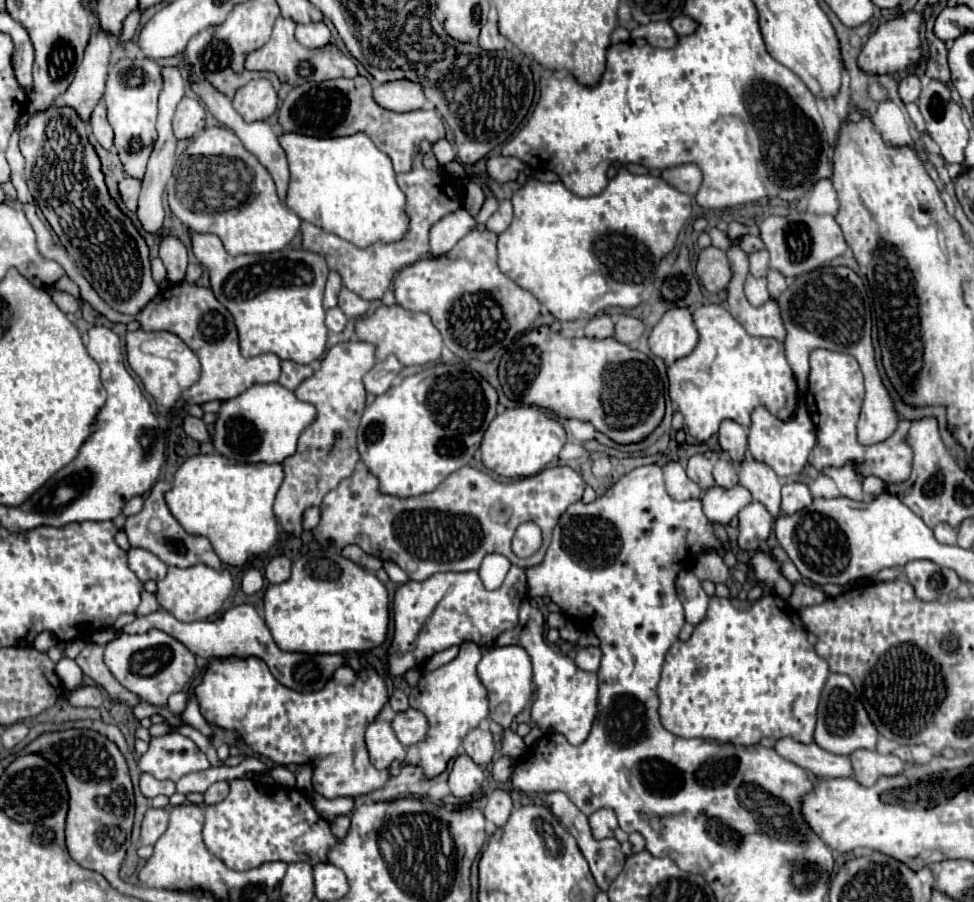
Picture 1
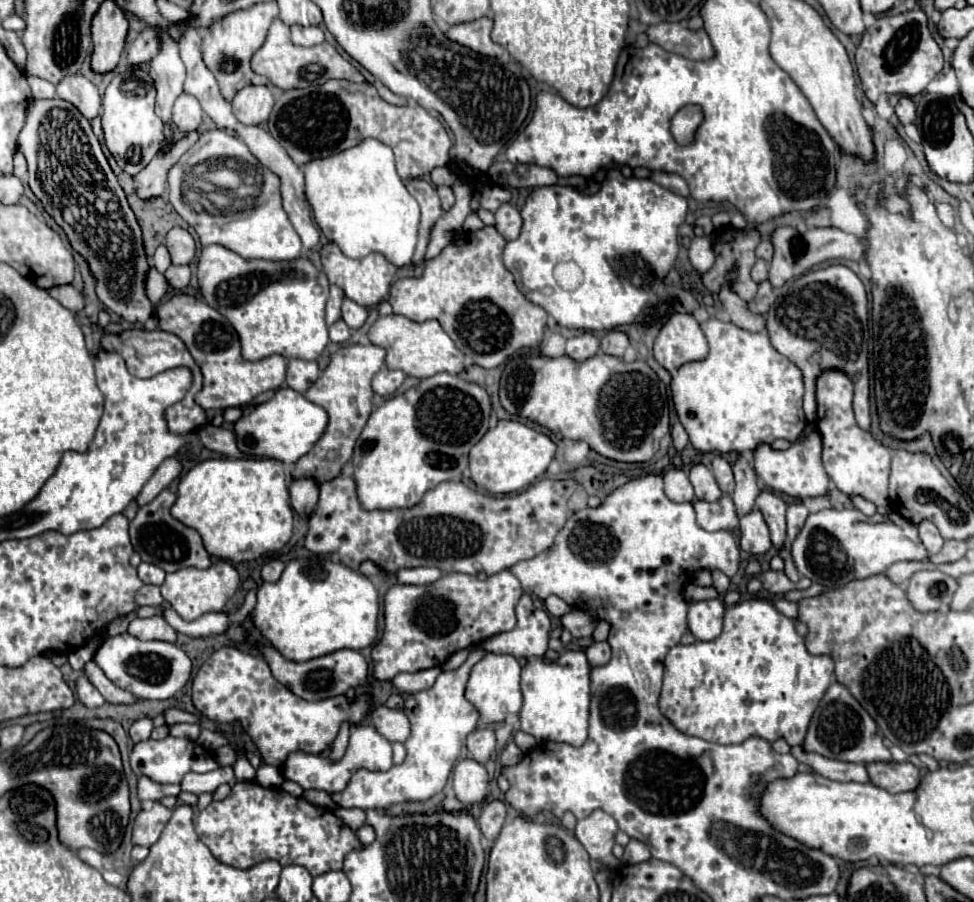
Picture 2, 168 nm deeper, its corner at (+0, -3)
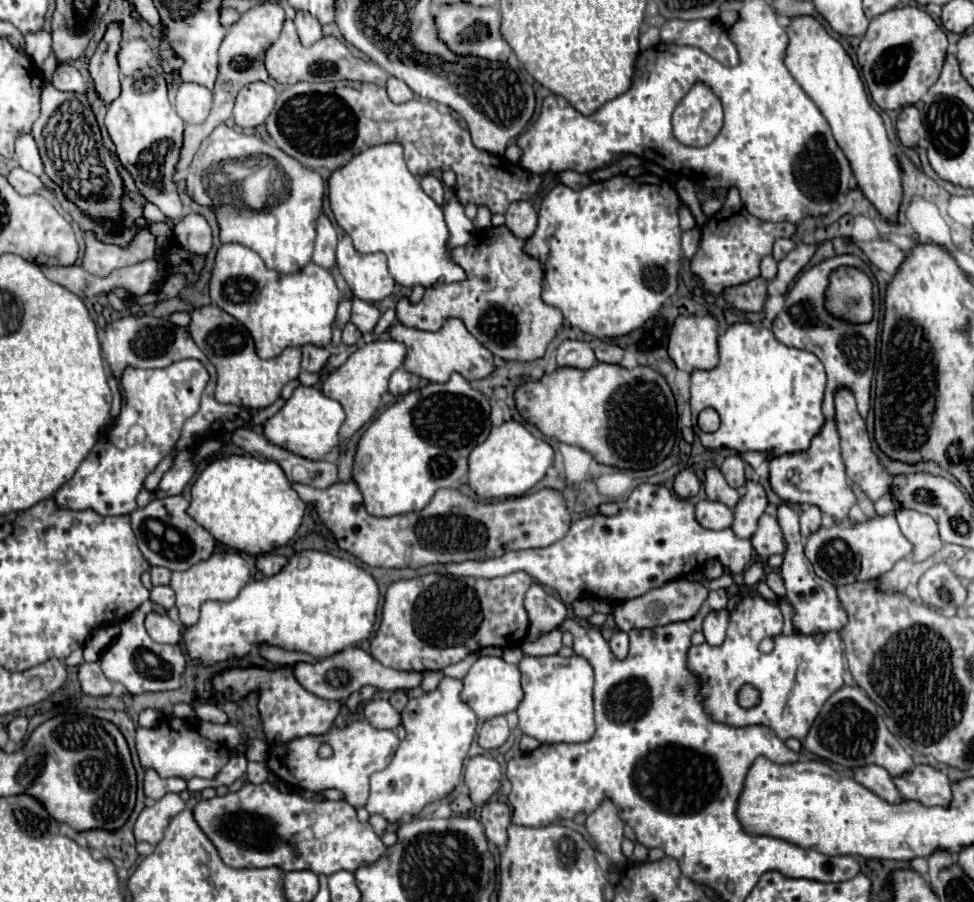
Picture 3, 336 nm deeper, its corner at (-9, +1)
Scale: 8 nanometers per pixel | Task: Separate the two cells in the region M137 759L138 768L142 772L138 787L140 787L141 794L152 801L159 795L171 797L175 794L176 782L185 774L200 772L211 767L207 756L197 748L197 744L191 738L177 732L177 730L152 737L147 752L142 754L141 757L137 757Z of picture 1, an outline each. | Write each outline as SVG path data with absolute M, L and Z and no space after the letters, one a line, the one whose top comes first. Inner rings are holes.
M177 730L152 737L147 752L137 759L140 772L173 783L185 774L211 767L207 756L197 748L197 744Z
M141 773L138 787L140 787L141 794L152 801L159 795L171 797L176 793L176 783L171 780L158 780L148 773Z

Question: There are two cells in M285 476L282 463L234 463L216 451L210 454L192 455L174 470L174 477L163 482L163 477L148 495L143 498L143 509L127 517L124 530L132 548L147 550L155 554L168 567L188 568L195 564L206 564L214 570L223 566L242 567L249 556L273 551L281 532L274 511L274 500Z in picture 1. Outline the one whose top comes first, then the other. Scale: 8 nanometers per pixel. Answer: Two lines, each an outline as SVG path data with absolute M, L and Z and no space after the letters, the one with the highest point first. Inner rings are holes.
M216 451L213 454L199 453L185 459L174 470L172 487L166 492L165 502L185 531L208 538L223 566L242 567L247 564L243 562L249 556L254 556L255 559L261 554L266 556L278 542L281 529L274 511L274 500L284 476L282 463L234 463Z
M163 477L159 478L148 495L143 498L143 509L138 514L127 517L127 521L125 521L124 530L130 546L155 554L168 567L188 568L195 564L206 564L214 570L220 570L223 567L221 559L213 551L213 546L208 538L189 534L169 511L165 497L166 492L171 490L172 483L169 479L167 482L163 482L163 479Z

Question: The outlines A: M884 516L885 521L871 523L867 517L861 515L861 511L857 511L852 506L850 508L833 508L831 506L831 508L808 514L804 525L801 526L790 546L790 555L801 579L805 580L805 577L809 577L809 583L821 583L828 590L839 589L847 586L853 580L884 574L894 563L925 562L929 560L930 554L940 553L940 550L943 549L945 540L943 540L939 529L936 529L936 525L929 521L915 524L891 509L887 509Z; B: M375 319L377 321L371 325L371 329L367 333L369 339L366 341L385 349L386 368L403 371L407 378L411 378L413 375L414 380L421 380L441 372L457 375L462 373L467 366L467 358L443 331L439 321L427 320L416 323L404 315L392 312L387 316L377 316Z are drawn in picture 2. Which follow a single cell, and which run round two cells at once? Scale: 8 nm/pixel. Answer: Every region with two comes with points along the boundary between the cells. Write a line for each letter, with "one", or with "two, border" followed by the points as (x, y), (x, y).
A: two, border (918, 524), (917, 532), (919, 539), (929, 554)
B: one

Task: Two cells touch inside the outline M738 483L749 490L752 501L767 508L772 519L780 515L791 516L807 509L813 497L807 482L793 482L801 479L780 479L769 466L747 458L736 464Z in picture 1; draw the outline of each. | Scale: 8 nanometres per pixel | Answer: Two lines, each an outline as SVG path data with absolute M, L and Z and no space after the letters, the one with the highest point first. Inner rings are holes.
M747 458L736 464L738 483L749 490L752 501L759 502L767 508L772 519L782 515L782 485L775 471L769 466Z
M801 479L785 480L782 485L782 515L791 516L807 509L812 504L813 497L807 482L793 482Z

